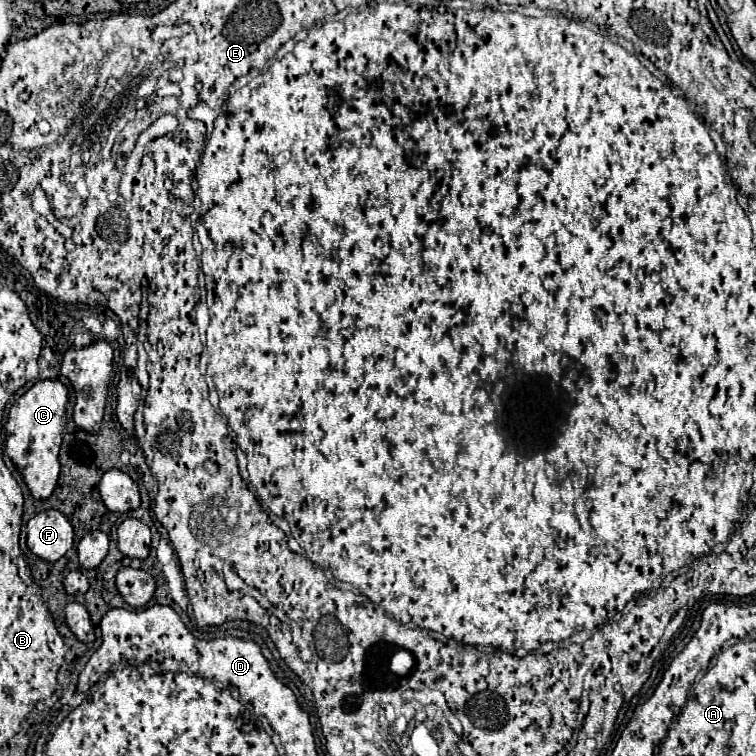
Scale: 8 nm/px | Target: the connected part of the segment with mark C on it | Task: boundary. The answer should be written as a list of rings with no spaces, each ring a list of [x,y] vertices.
[[[36,381],[8,411],[6,421],[6,455],[22,473],[34,499],[48,499],[56,489],[60,475],[60,443],[68,405],[68,389],[60,381]]]

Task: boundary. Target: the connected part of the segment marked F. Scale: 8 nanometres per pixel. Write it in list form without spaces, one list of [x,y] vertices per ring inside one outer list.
[[[50,509],[34,515],[28,525],[28,547],[44,561],[58,561],[74,543],[74,529],[64,513]]]

